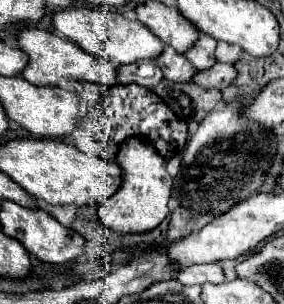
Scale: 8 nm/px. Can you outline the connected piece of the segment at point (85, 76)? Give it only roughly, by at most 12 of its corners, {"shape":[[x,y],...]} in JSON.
{"shape":[[39,28],[19,34],[23,78],[117,84],[117,68]]}

